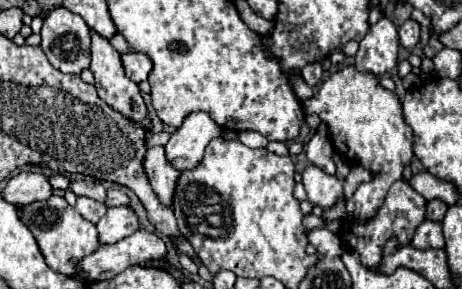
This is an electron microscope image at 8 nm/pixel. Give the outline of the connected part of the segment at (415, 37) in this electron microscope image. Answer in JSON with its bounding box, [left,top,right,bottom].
[398,20,420,50]

